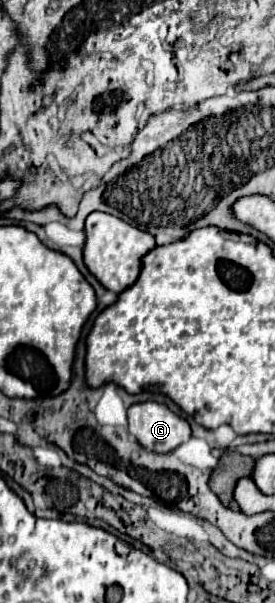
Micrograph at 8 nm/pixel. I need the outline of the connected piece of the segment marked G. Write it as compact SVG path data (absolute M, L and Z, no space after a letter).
M142 402L128 408L130 434L150 452L168 454L190 436L190 424L158 402Z

